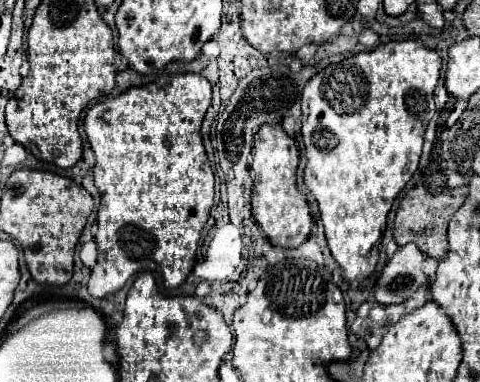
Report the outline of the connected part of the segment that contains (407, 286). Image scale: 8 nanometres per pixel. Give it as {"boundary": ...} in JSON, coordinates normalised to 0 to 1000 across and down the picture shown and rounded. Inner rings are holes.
{"boundary":[[[860,636],[831,647],[819,678],[798,699],[777,762],[781,788],[794,798],[815,798],[840,793],[856,777],[890,736],[890,720],[877,709],[881,678],[885,668]]]}

